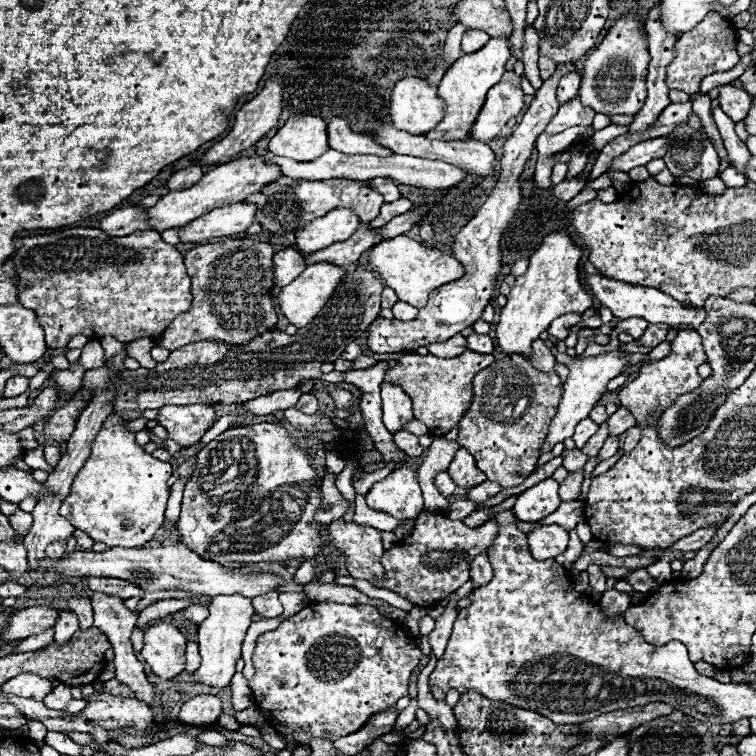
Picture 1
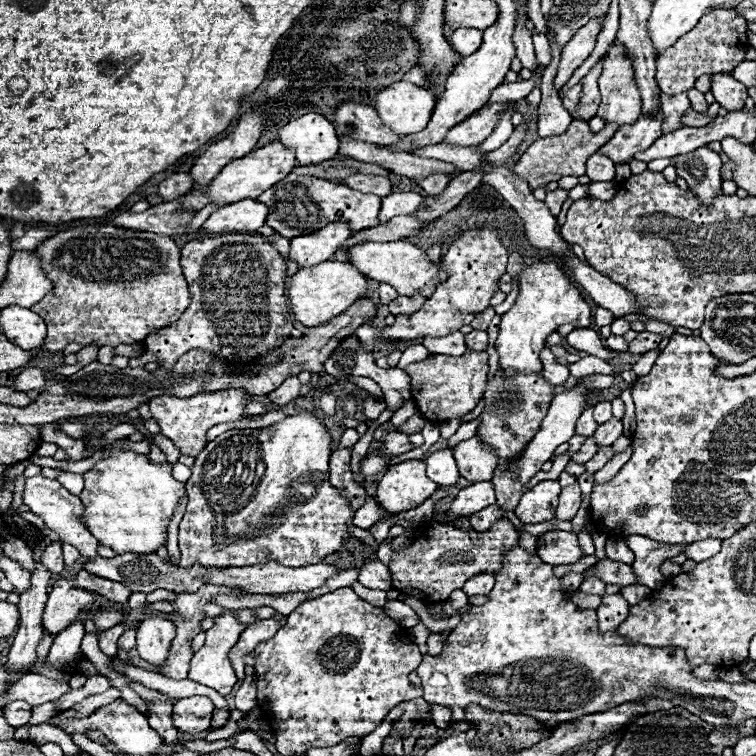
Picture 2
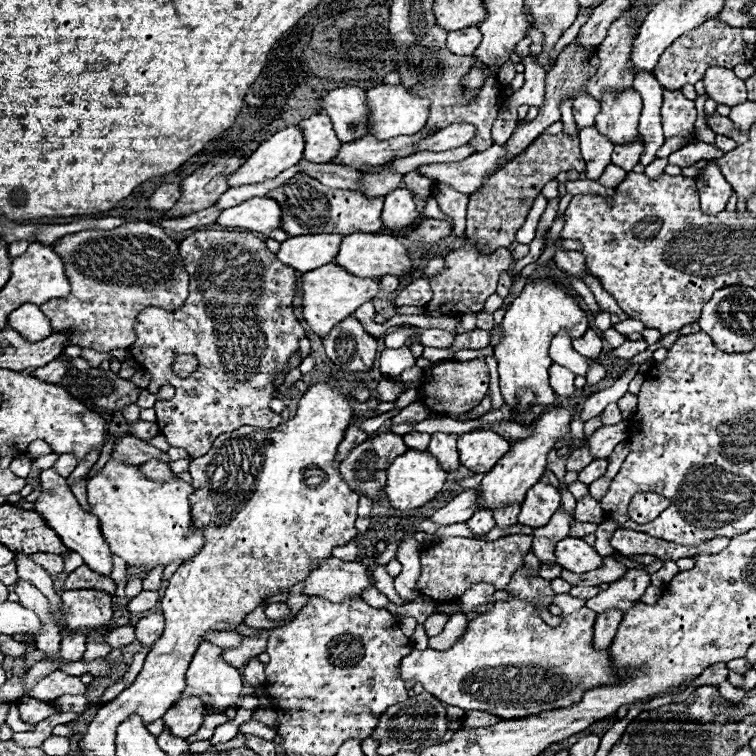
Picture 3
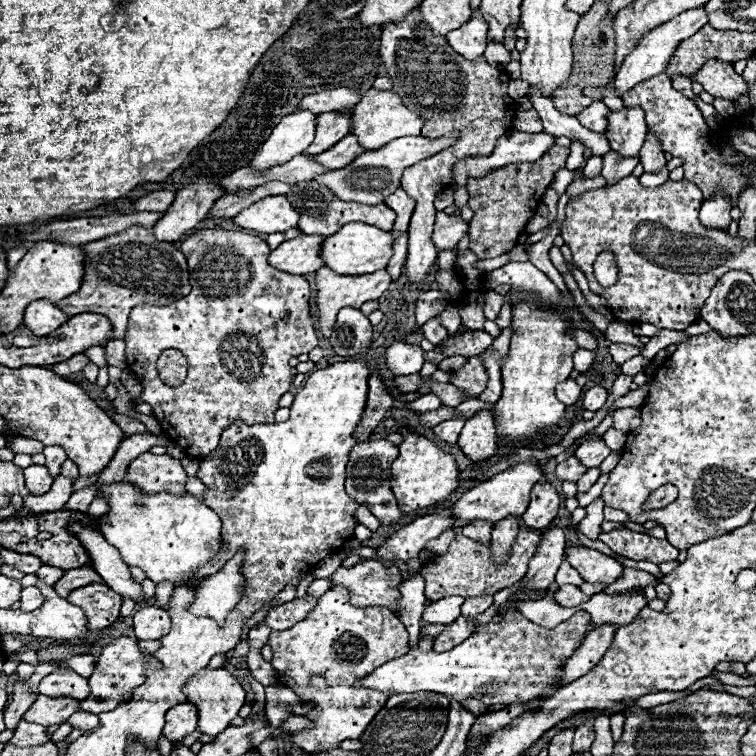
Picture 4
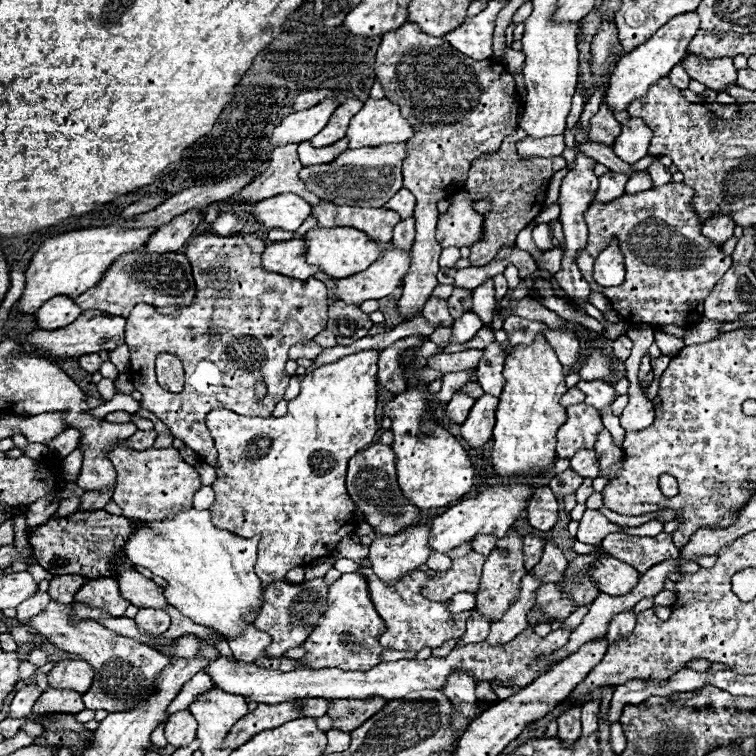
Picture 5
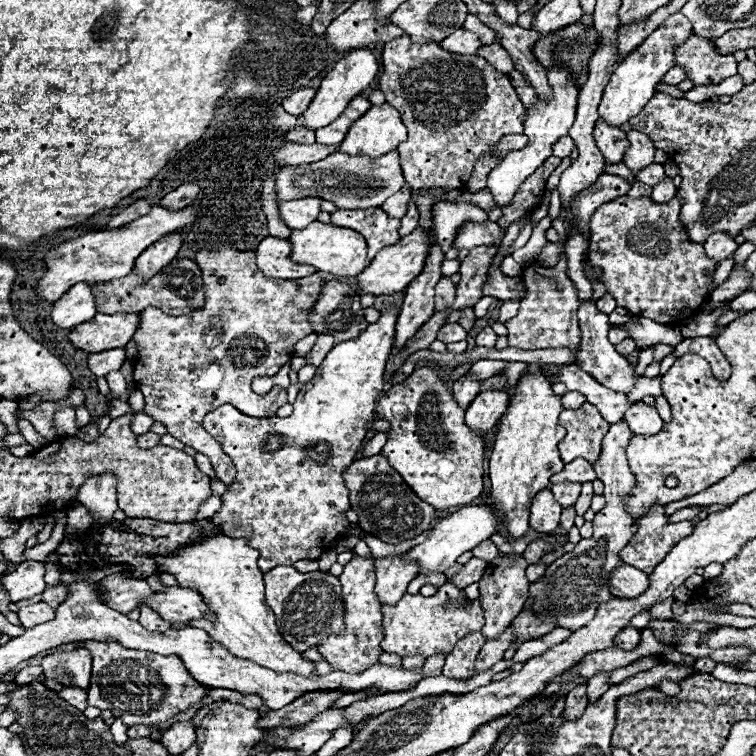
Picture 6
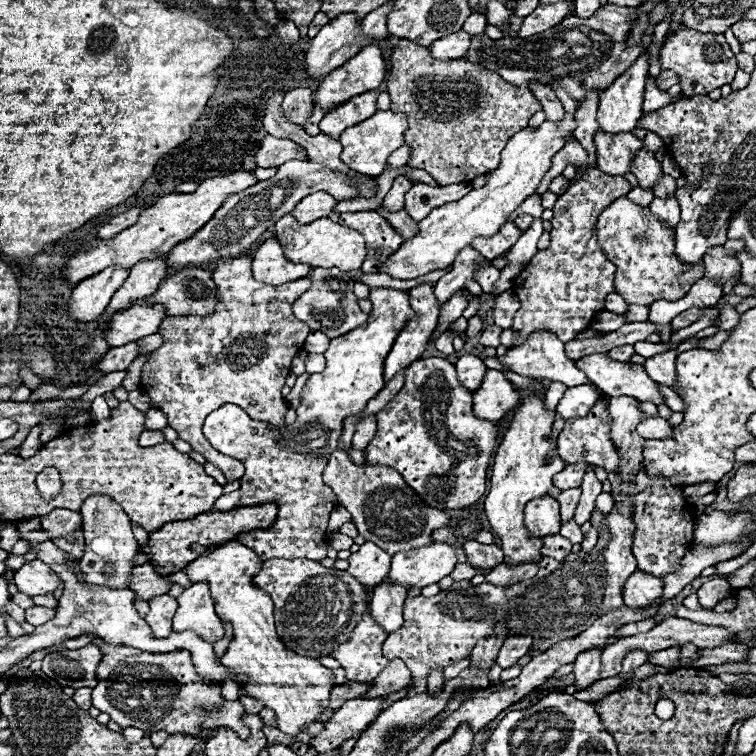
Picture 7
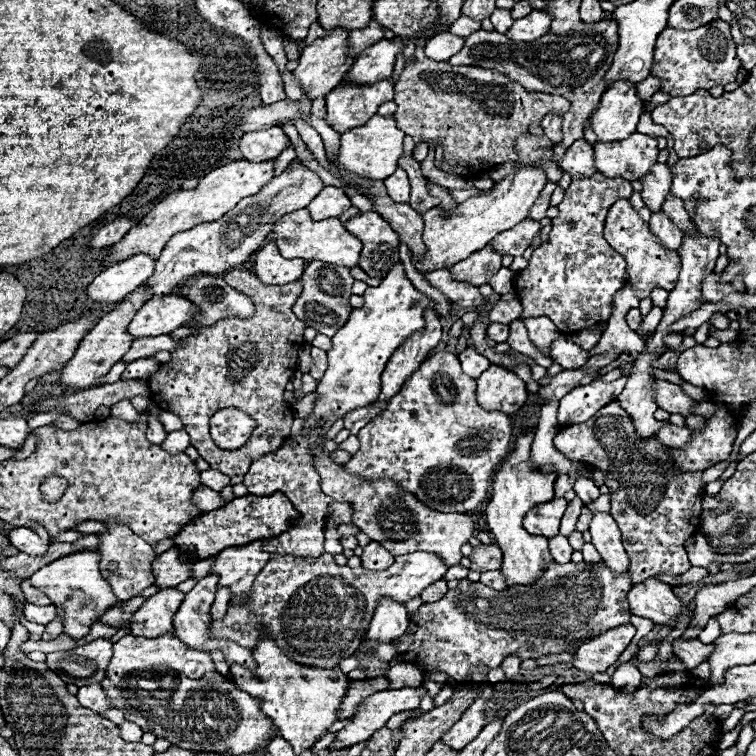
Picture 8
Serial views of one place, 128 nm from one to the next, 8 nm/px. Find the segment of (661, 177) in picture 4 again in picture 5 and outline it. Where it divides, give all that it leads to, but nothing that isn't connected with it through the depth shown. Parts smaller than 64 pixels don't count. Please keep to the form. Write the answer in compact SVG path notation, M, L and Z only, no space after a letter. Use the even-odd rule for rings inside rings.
M632 176L630 180L628 180L628 184L626 184L626 192L630 192L630 194L634 194L634 192L642 192L642 190L648 190L648 188L652 188L652 184L650 184L652 180L648 178L648 176Z

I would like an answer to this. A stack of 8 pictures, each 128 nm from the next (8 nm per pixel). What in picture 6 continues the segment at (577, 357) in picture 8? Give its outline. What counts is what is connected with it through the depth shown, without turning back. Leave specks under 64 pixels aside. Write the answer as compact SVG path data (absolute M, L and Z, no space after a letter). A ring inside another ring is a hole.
M584 302L578 310L578 318L580 318L580 328L582 328L582 342L580 342L582 350L576 358L576 364L584 372L588 372L592 378L596 378L600 384L604 384L606 388L610 388L614 392L628 394L634 388L634 384L640 380L640 376L636 376L634 366L624 356L620 356L614 350L614 346L608 342L608 330L612 328L608 314L600 312L592 302Z

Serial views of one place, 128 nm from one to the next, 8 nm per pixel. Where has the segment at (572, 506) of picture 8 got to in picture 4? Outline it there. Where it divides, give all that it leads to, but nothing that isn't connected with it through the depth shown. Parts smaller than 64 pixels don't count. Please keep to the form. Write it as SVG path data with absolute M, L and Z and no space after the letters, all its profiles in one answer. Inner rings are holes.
M570 456L568 460L564 460L564 462L560 462L560 464L556 466L556 478L558 478L558 480L578 482L584 472L586 472L586 468L584 468L574 456Z

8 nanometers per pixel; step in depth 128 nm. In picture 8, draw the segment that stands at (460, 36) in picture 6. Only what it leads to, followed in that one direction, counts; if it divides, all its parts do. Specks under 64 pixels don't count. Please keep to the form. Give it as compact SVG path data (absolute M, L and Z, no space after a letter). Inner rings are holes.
M442 32L442 34L436 34L430 40L426 40L424 52L426 52L426 56L430 60L446 62L450 56L454 56L456 52L460 52L462 46L464 46L464 38L454 36L450 32Z

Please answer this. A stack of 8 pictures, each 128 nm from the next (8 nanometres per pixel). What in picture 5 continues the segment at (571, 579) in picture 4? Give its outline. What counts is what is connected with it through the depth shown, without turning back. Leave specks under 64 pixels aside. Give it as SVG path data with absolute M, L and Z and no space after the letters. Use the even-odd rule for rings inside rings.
M548 542L544 544L544 554L542 554L542 560L540 564L536 564L532 568L530 574L536 576L536 580L540 580L542 584L548 584L548 582L558 582L562 580L562 574L568 566L568 560L564 558L564 554L560 552L560 548L554 544L554 542Z

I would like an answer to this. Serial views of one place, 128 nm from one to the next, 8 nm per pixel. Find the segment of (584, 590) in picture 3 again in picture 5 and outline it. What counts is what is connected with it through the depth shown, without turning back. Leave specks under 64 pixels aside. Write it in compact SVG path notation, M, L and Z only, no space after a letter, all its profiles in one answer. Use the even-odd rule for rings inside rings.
M550 582L550 584L542 584L536 590L534 608L540 608L542 620L548 622L548 620L566 620L572 614L574 604L572 600L562 598L560 588L554 582Z

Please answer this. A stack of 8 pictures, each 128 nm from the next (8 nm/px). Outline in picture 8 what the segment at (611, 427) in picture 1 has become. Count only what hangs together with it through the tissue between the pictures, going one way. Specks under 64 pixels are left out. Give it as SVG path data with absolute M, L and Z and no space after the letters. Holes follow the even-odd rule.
M566 474L558 476L558 480L554 482L554 498L562 498L568 490L572 490L572 486L574 486L574 478L570 478Z

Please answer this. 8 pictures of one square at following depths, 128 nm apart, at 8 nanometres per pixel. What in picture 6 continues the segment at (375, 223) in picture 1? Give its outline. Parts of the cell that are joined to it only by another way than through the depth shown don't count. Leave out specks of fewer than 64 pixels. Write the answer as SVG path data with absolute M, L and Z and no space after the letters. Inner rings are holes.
M402 186L394 196L390 196L390 198L386 200L380 208L384 208L384 212L388 212L388 216L400 218L400 216L404 216L404 212L406 212L406 208L408 208L410 196L412 196L410 188L408 188L408 186Z

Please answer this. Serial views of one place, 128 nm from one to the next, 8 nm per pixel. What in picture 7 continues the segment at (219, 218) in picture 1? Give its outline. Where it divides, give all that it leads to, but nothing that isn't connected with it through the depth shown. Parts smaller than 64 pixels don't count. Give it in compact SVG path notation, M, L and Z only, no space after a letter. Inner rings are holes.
M314 192L304 200L300 200L298 206L292 210L292 214L296 220L300 220L300 224L308 224L312 220L318 220L320 216L326 218L330 212L334 212L336 204L338 200L328 192Z

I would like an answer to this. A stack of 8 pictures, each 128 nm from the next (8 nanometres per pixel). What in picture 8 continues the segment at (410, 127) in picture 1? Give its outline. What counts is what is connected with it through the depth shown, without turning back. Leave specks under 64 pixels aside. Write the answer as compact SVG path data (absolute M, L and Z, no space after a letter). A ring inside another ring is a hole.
M374 114L364 126L352 128L342 134L338 162L346 172L356 174L358 178L386 180L398 168L398 158L402 156L402 140L404 132L396 128L394 118L384 118Z

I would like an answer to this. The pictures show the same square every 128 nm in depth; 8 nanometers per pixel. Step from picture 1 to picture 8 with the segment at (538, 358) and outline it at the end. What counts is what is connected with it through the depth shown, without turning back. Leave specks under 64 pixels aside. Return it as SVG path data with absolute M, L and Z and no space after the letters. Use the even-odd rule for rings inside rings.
M618 378L614 382L590 382L584 386L576 386L570 390L558 404L558 422L560 426L582 424L590 420L604 404L616 400L616 396L624 390L626 378Z

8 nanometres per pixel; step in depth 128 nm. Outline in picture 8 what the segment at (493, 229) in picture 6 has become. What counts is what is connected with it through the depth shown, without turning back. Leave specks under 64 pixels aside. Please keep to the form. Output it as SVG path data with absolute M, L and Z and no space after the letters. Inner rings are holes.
M526 218L520 224L516 224L514 228L500 232L500 236L496 236L490 244L502 254L522 256L524 250L532 244L534 236L540 232L540 228L542 228L542 224L538 220Z

